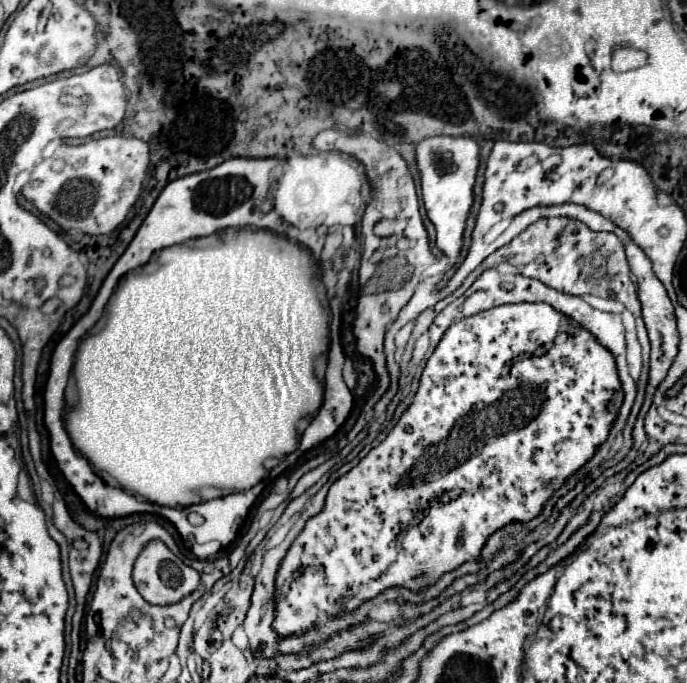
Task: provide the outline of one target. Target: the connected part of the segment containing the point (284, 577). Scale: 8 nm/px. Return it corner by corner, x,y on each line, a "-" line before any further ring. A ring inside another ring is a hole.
543,302
503,304
455,322
453,326
447,328
435,352
427,360
419,380
419,390
411,406
403,412
403,416
395,424
395,428
353,470
349,470
343,478
339,478
329,488
325,508
307,522
299,538
295,538
293,546
289,548
287,558
283,558
283,566
279,568
277,590
275,590
275,598
279,602
277,616
275,616
275,630
279,630
279,634
291,634
291,636
301,634
313,628
313,624
317,622
317,610
323,610
329,616
339,614
339,610
345,608
353,610
355,606
359,606
359,602
373,598
375,594
383,592
385,588
391,588
393,584
419,590
427,584
437,582
441,574
455,570
459,564
479,558
481,548
485,546
487,538
495,530
503,528
509,522
527,522
539,516
549,496
557,488
561,488
563,482
595,454
601,442
607,440
611,422
615,420
621,402
623,402
623,390
615,374
615,360
611,352
599,346
599,342
595,342
595,338
587,330
583,330
577,322
573,322
565,314
559,314
557,310
553,310

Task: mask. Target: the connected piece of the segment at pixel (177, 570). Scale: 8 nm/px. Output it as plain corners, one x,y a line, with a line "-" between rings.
153,540
145,546
145,550
139,554
135,568
133,568
133,582
135,588
139,590
139,594
155,606
167,606
167,604
175,604
181,602
185,596
189,596
191,592
197,590
201,576
199,572
195,572
193,568
185,566
163,542

